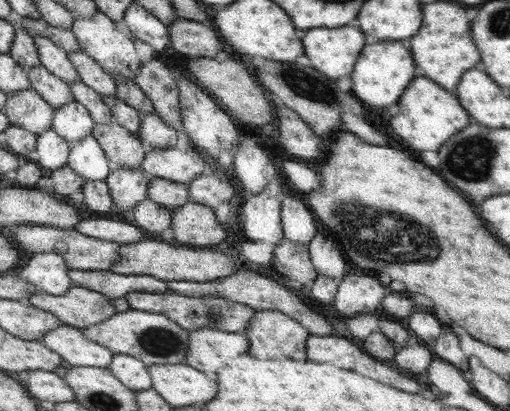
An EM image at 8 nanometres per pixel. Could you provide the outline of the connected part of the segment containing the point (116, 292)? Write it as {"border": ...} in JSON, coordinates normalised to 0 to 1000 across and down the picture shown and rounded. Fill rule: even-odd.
{"border":[[[137,657],[143,696],[182,703],[212,723],[239,725],[253,710],[296,710],[314,715],[333,708],[325,686],[298,672],[249,669],[220,659]]]}

